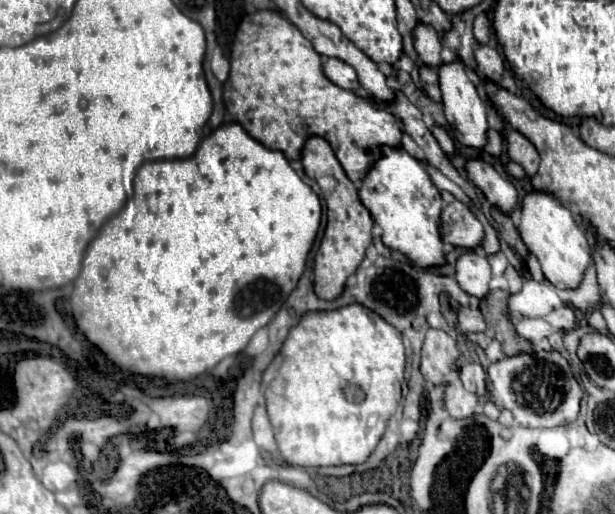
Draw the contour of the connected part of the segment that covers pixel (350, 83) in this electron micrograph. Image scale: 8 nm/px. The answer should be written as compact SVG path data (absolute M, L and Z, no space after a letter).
M324 59L324 75L338 87L348 89L348 91L360 91L360 83L356 79L356 71L340 61L340 59Z

